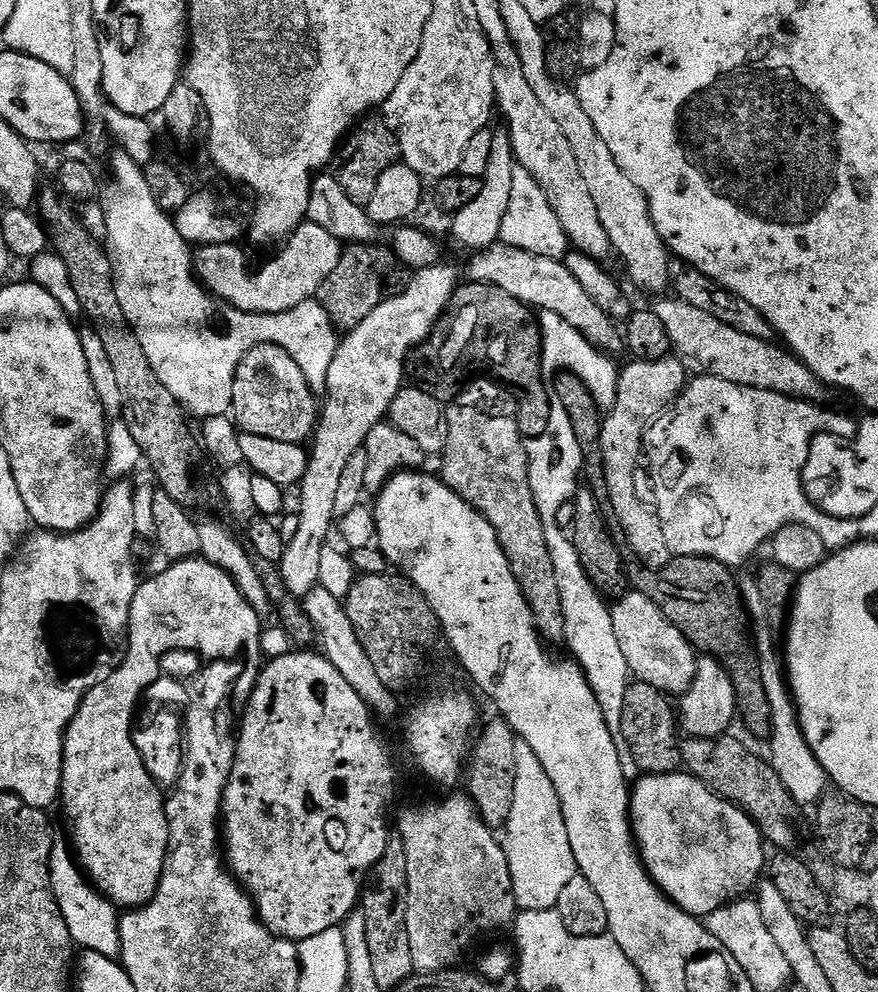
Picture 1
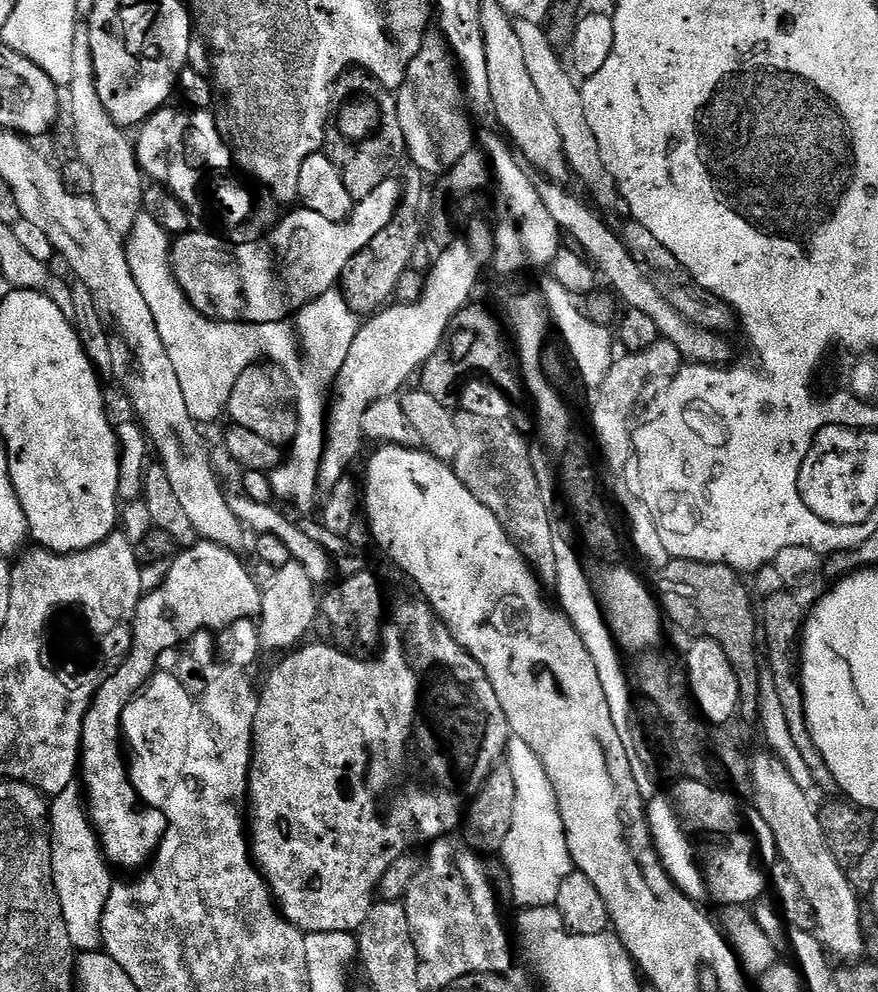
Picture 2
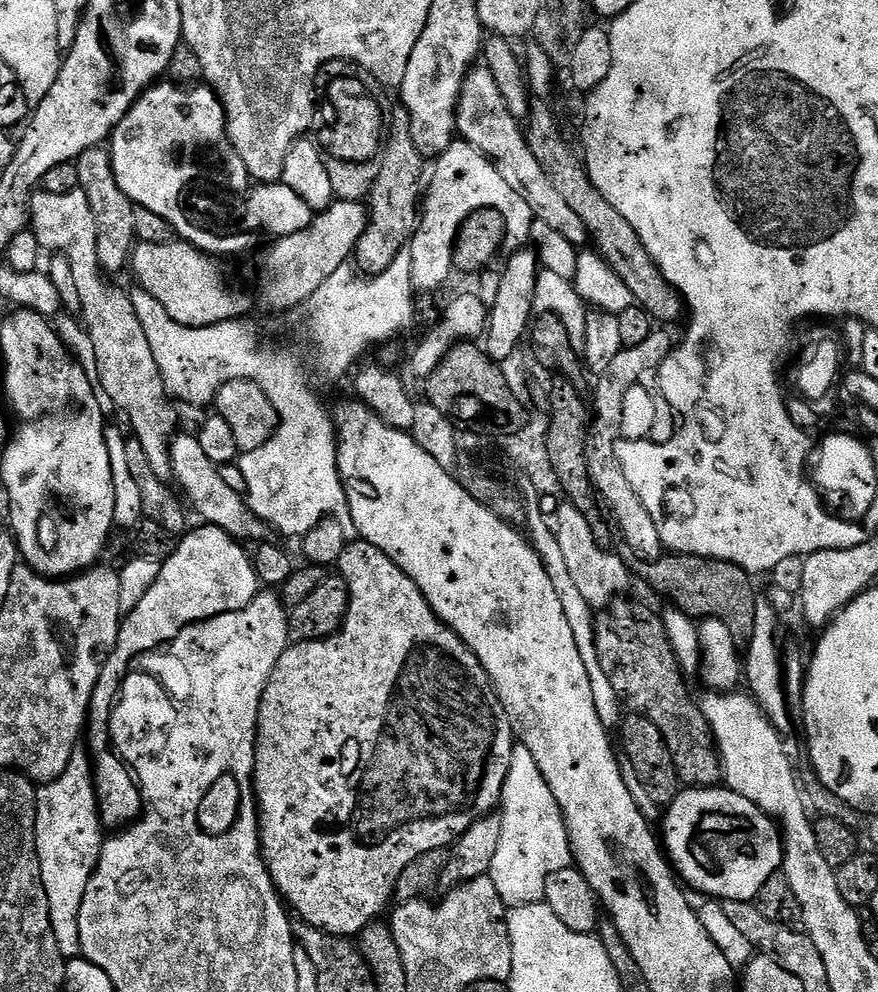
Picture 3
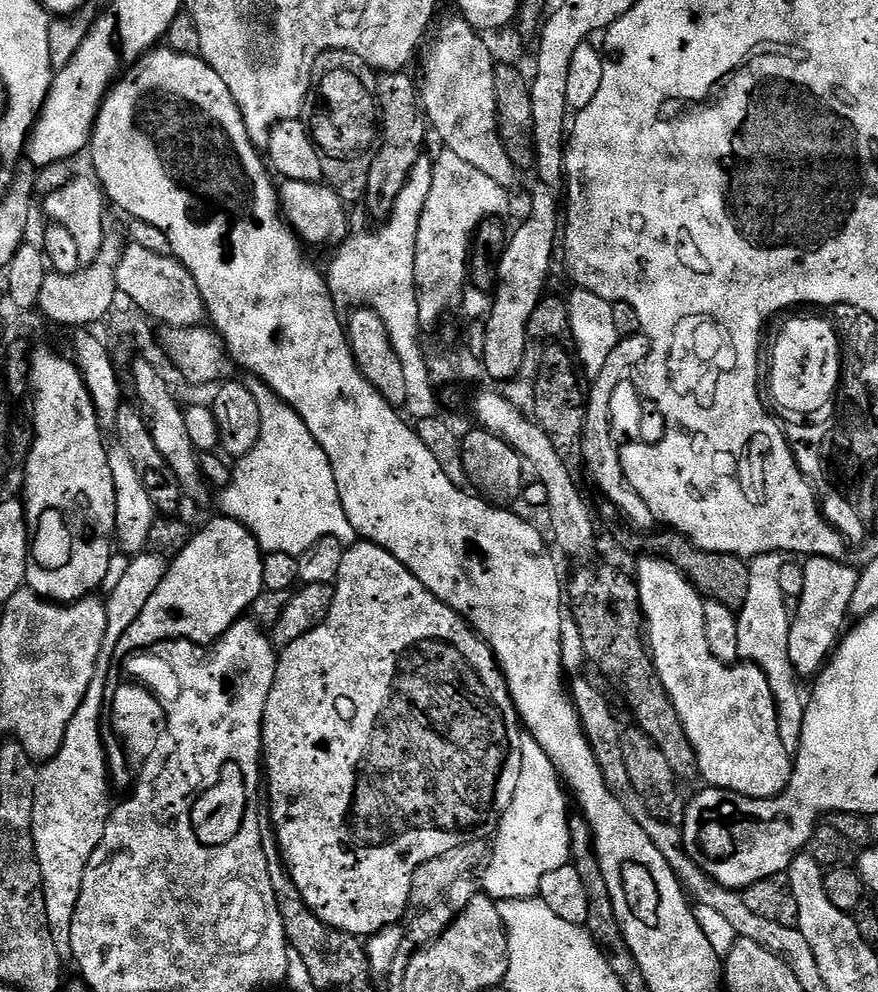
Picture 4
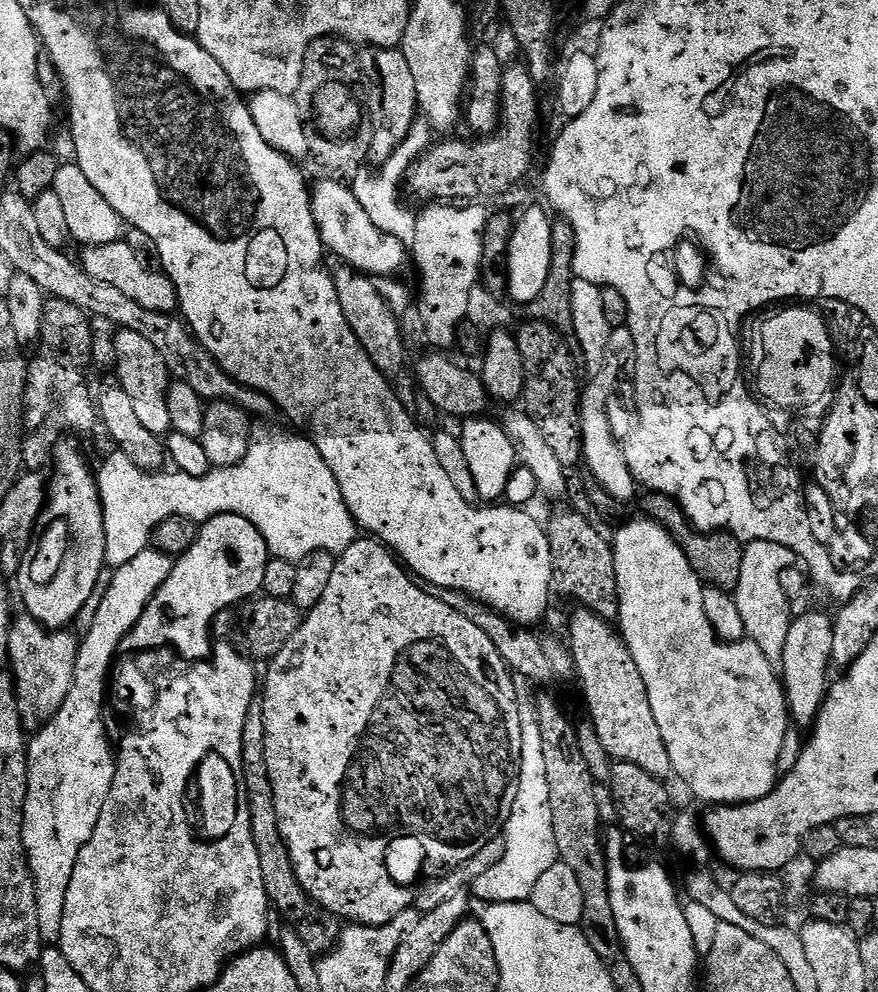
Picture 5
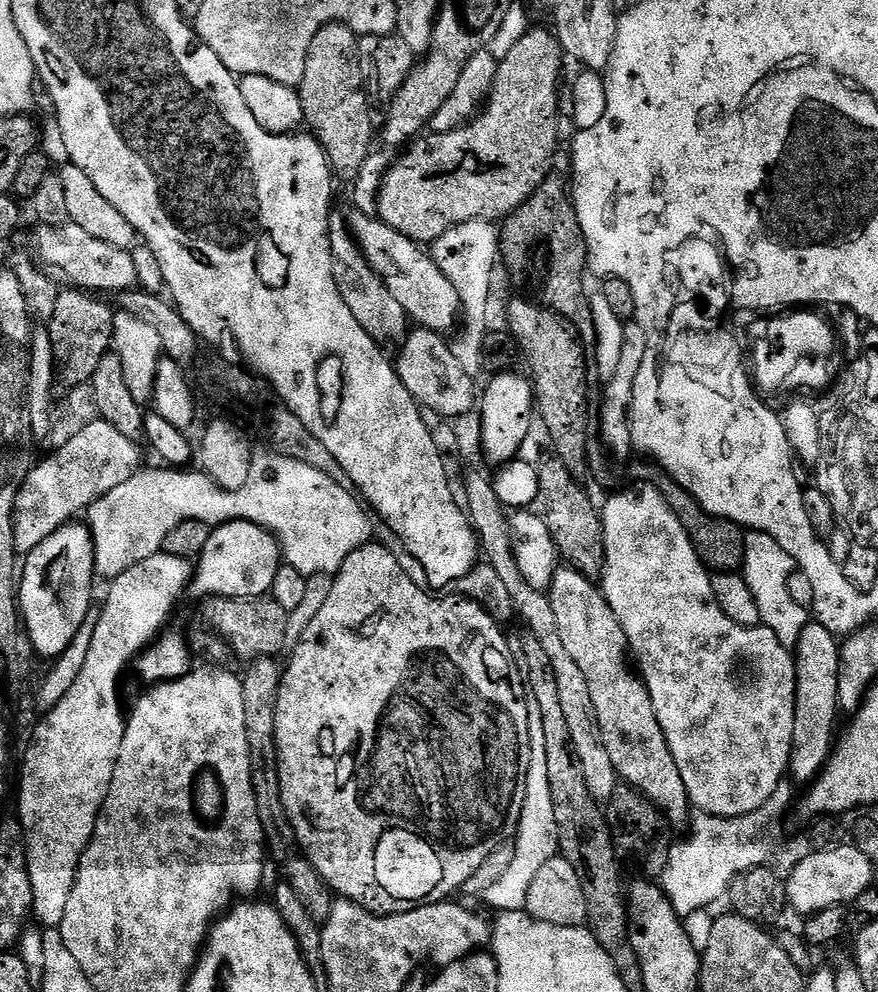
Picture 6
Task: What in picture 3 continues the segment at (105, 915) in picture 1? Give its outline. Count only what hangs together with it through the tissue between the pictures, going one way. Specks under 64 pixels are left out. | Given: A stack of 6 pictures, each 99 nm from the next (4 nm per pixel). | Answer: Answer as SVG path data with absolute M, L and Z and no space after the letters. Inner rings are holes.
M78 750L58 778L48 784L39 785L36 790L36 845L42 882L46 898L50 902L50 922L54 926L54 938L58 938L58 946L65 958L81 955L78 914L82 910L82 898L86 898L86 886L100 861L100 851L105 839L106 828L100 819L100 804L96 800L96 777L92 757L87 751Z

